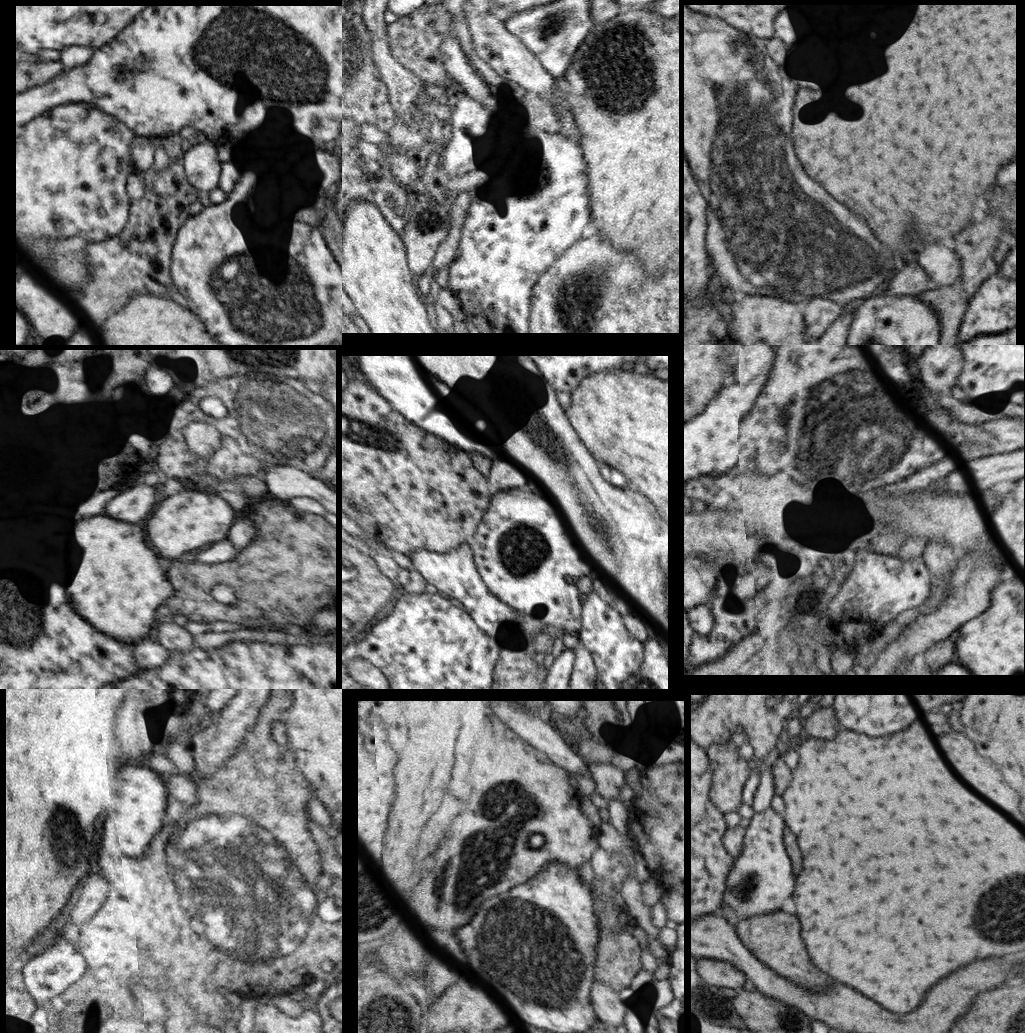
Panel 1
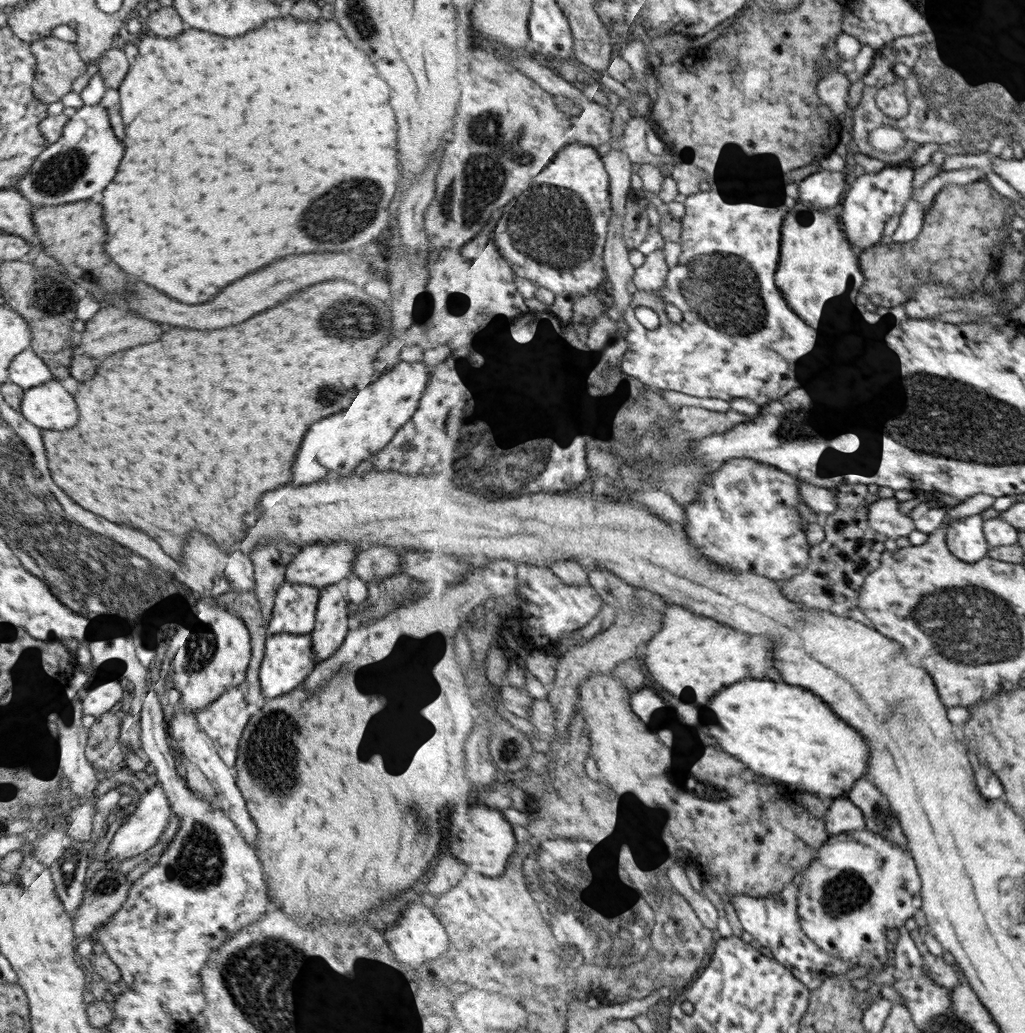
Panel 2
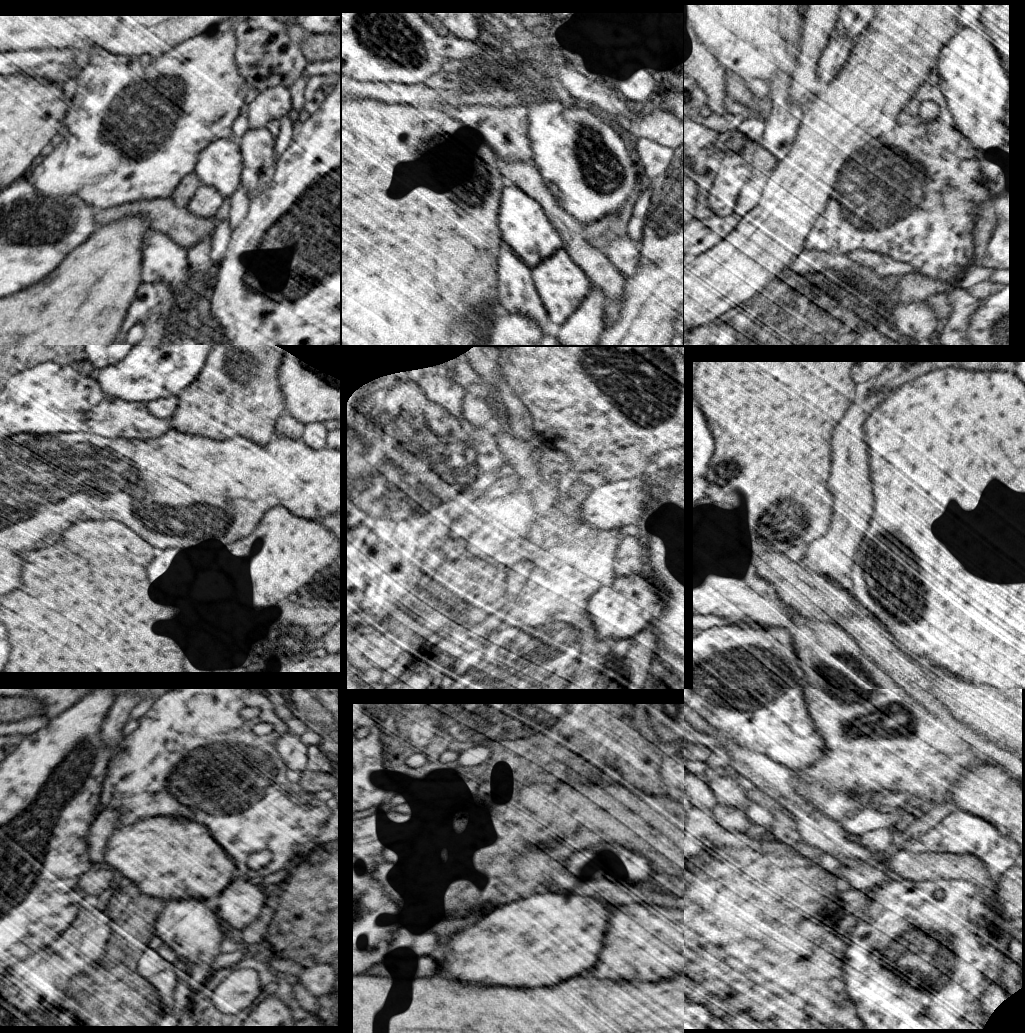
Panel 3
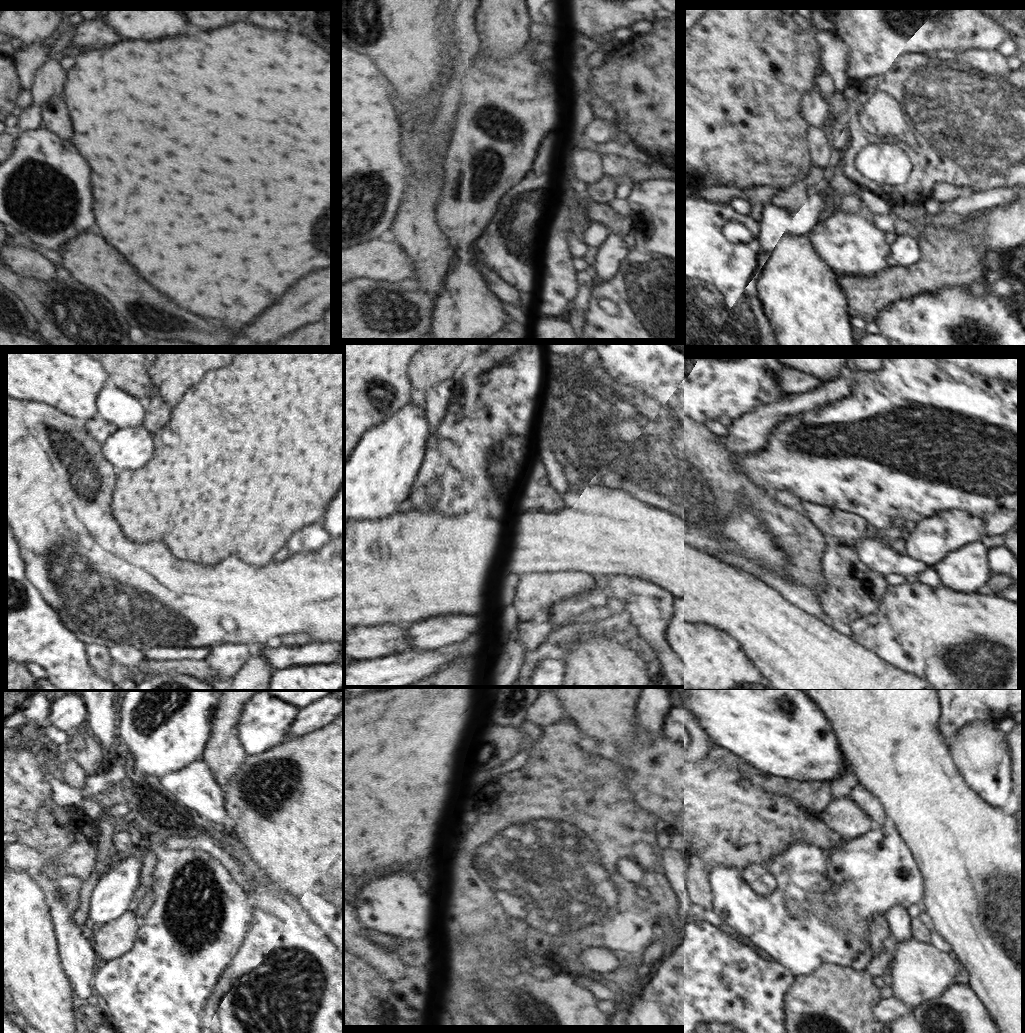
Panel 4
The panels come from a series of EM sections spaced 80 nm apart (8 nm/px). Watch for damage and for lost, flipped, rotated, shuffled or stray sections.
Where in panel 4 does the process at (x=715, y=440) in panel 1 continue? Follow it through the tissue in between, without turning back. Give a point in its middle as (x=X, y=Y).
(x=383, y=469)

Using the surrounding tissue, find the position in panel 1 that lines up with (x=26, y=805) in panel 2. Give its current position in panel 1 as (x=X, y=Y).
(x=349, y=105)

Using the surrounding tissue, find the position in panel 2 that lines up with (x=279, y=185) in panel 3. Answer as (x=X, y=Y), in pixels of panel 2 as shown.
(x=943, y=477)

